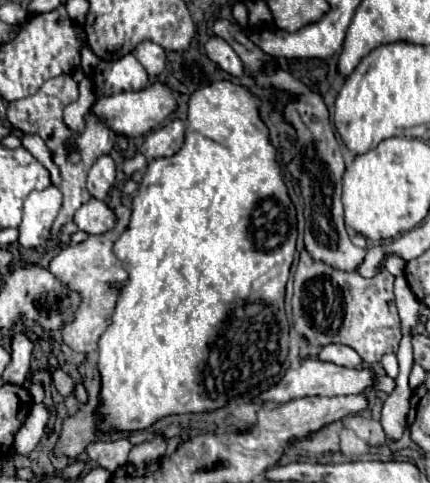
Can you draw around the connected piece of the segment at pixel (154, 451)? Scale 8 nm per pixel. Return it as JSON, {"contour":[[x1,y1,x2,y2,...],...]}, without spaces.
{"contour":[[155,437,151,441,143,441,139,445,135,445,129,453,129,463,133,463,135,467,143,467,151,461,157,461,159,457,165,455,167,443,163,437]]}

